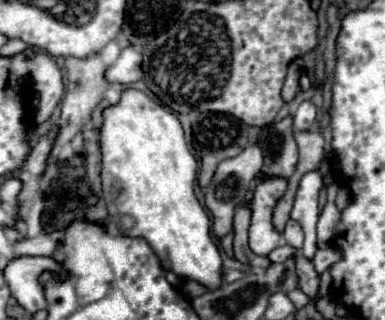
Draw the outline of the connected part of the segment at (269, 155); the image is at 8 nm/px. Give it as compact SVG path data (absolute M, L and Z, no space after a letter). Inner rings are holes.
M290 116L262 128L258 136L258 146L264 152L264 164L260 170L262 176L290 178L290 174L294 174L298 148L294 142L294 126Z

